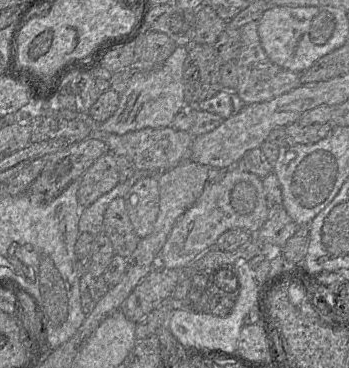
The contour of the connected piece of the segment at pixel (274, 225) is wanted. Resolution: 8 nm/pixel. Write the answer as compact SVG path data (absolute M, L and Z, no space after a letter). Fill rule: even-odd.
M283 205L270 206L270 216L254 235L262 242L264 251L261 254L272 260L281 254L281 247L298 230L299 226L290 217Z

